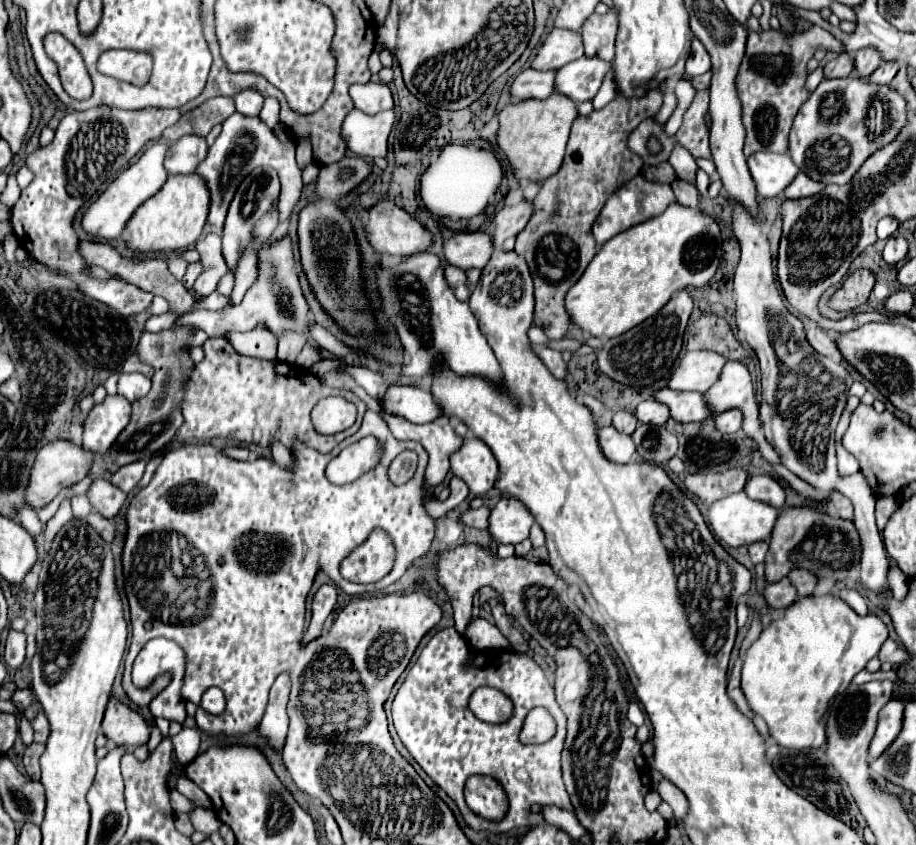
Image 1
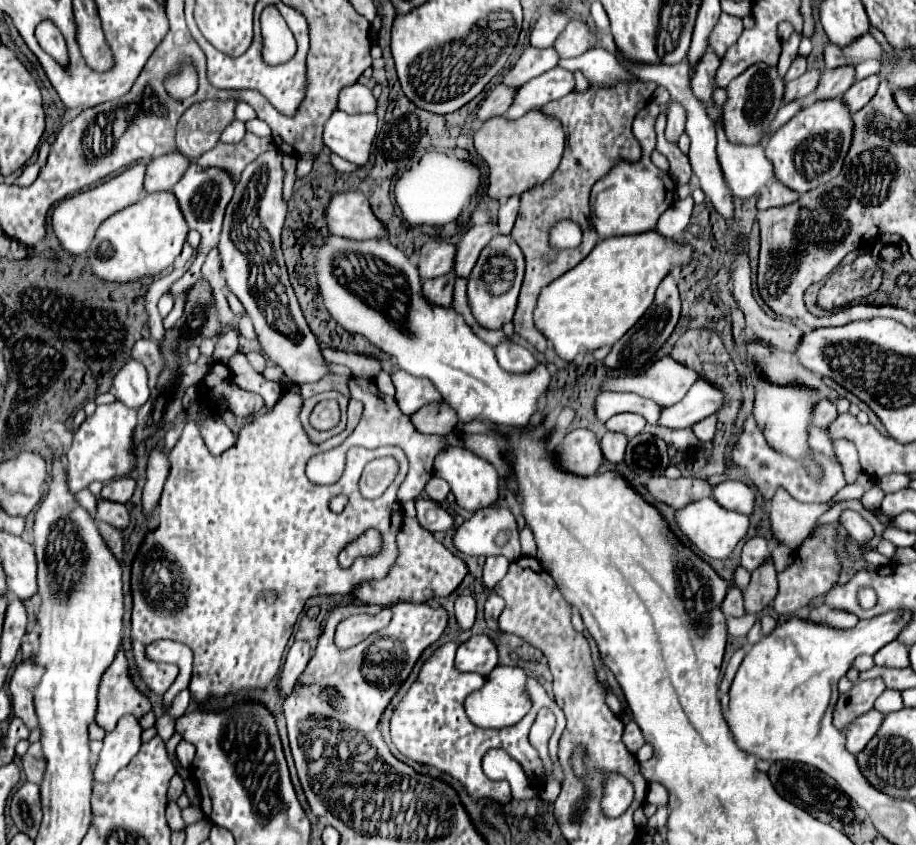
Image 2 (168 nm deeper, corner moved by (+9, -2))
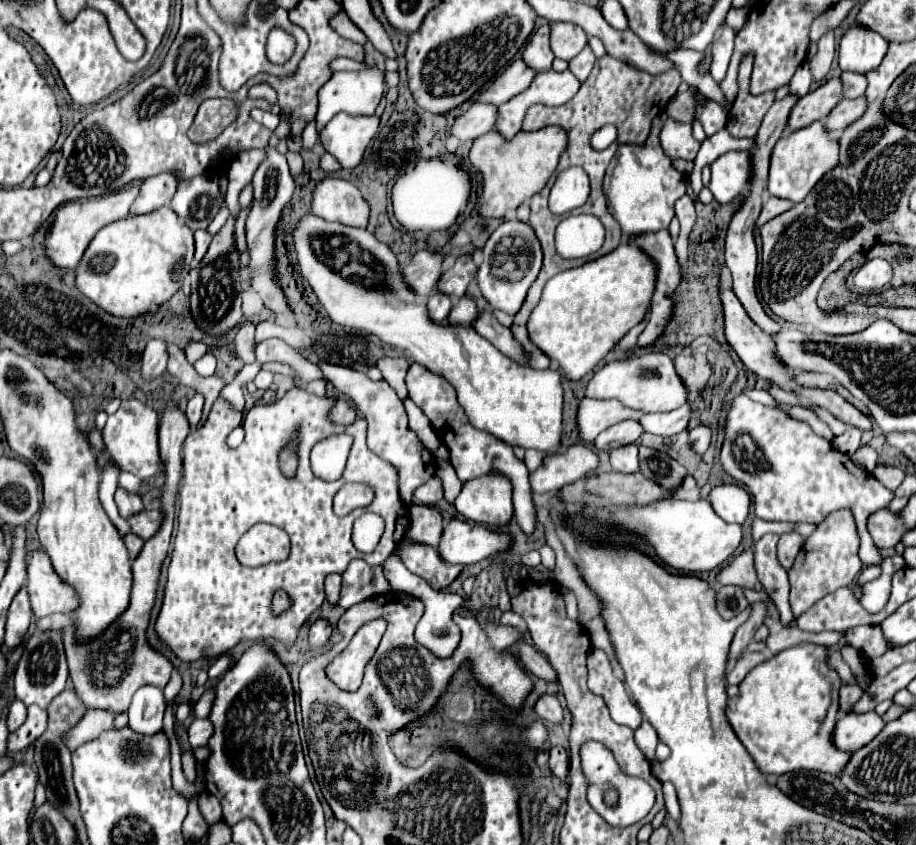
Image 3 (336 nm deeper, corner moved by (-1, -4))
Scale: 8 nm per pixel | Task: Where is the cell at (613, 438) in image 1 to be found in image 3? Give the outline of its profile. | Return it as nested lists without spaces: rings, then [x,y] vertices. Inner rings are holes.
[[[582,444],[570,446],[568,450],[546,456],[542,466],[530,474],[530,486],[536,494],[552,494],[562,486],[588,476],[596,466],[598,456],[590,448]]]

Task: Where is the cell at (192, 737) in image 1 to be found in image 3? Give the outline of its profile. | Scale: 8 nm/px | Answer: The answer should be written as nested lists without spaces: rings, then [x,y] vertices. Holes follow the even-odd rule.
[[[196,718],[188,730],[188,736],[190,736],[190,744],[192,748],[198,748],[198,746],[206,746],[210,736],[214,732],[214,726],[208,718]]]

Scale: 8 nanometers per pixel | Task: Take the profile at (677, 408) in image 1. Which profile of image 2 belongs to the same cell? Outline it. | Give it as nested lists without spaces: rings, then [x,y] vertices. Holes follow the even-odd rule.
[[[602,392],[596,398],[596,416],[598,420],[606,422],[610,416],[620,412],[634,412],[648,420],[648,424],[658,422],[658,414],[662,412],[662,406],[656,402],[650,402],[648,398],[642,398],[638,394],[630,392]]]

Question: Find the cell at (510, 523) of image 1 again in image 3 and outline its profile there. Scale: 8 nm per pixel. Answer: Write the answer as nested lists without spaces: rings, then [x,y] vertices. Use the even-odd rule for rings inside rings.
[[[452,518],[442,532],[438,552],[448,564],[474,564],[508,550],[510,536],[488,530],[486,526]]]

